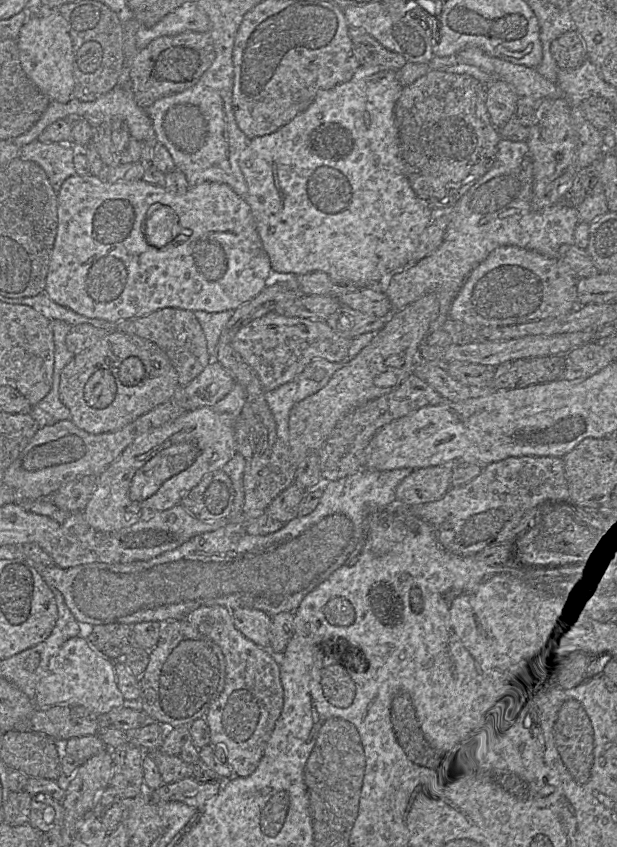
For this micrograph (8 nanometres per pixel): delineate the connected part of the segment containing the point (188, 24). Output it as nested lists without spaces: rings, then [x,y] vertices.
[[[189,1],[165,15],[150,28],[139,25],[136,33],[136,46],[138,49],[143,49],[158,37],[173,36],[190,31],[210,32],[210,29],[210,20],[198,6],[197,1]]]

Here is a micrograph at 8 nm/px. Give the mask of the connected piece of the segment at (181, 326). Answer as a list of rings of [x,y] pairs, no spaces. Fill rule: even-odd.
[[[166,307],[139,318],[125,319],[114,324],[114,330],[148,339],[165,351],[177,371],[180,386],[188,385],[214,360],[208,353],[202,327],[191,310]]]

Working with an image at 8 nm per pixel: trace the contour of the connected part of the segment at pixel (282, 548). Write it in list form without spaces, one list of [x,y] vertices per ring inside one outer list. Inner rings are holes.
[[[401,468],[394,470],[376,471],[360,470],[355,474],[344,477],[332,482],[323,482],[323,495],[316,509],[308,515],[298,516],[285,524],[277,532],[267,535],[250,535],[246,532],[245,525],[228,523],[226,526],[215,531],[206,532],[194,536],[181,546],[167,551],[155,558],[147,561],[135,561],[126,564],[107,564],[107,563],[90,563],[76,567],[63,569],[53,566],[32,563],[32,567],[41,575],[47,585],[54,586],[63,595],[65,604],[75,617],[78,623],[88,624],[91,626],[107,624],[125,624],[133,626],[141,622],[159,622],[167,623],[171,620],[185,619],[185,617],[201,606],[219,605],[233,611],[237,608],[257,609],[265,612],[270,617],[285,611],[296,611],[304,597],[314,590],[319,584],[325,581],[334,571],[346,563],[353,562],[359,554],[364,540],[367,535],[367,524],[372,516],[385,511],[392,503],[396,501],[396,487],[399,483],[414,470],[411,468]]]

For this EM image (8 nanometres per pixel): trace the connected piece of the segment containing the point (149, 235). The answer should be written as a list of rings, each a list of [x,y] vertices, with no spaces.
[[[161,204],[152,206],[146,215],[144,233],[147,242],[156,248],[169,244],[177,236],[175,211]]]

